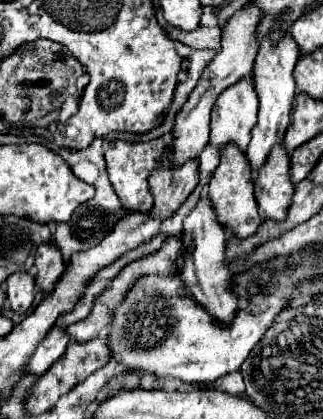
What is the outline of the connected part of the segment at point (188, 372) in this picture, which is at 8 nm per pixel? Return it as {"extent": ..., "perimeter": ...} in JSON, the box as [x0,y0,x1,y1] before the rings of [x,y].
{"extent":[108,276,286,384],"perimeter":[[[140,276],[130,292],[124,296],[122,304],[114,308],[110,328],[108,328],[108,344],[112,350],[112,358],[118,360],[126,372],[150,372],[158,378],[178,378],[186,384],[196,382],[214,382],[230,372],[240,370],[242,362],[250,354],[250,350],[256,346],[256,342],[262,338],[262,334],[270,328],[274,318],[286,308],[286,298],[278,298],[274,294],[258,296],[256,300],[246,302],[230,324],[216,322],[190,294],[180,294],[182,282],[178,276]]]}

